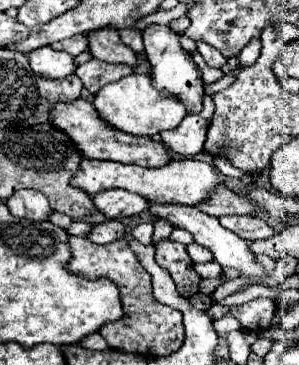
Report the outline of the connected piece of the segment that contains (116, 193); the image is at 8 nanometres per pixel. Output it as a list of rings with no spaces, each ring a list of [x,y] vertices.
[[[104,190],[104,192],[94,194],[92,200],[96,208],[108,218],[134,216],[148,210],[148,202],[142,196],[134,192],[124,192],[124,190]]]

